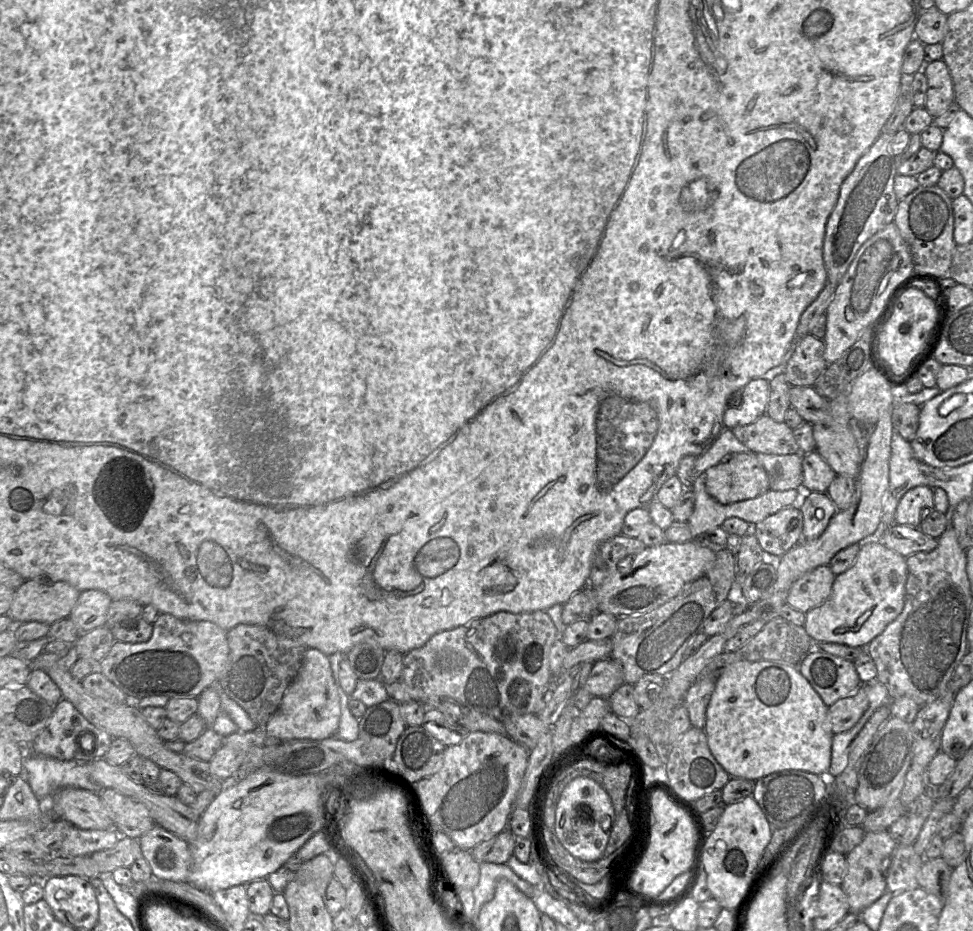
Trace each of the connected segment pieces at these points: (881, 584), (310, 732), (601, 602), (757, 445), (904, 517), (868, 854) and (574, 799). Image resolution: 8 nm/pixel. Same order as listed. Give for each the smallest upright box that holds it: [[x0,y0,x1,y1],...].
[[804,538,907,648],[263,648,340,740],[594,540,716,617],[731,414,800,455],[895,486,934,528],[841,830,897,914],[555,776,614,862]]

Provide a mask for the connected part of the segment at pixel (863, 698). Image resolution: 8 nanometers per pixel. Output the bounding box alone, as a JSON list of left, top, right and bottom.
[828,684,869,734]

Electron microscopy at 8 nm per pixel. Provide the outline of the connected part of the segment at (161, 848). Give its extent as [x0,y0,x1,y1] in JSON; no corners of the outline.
[139,825,192,882]

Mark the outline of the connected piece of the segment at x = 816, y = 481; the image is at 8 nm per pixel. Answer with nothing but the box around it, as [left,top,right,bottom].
[802,451,837,492]

